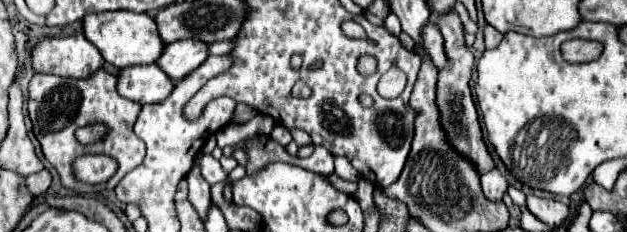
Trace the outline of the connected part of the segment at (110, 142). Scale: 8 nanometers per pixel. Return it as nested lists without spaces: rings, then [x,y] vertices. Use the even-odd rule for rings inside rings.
[[[99,68],[87,80],[63,78],[63,76],[51,76],[51,74],[35,74],[29,82],[27,112],[29,112],[29,118],[33,122],[33,132],[39,140],[39,144],[41,144],[43,156],[45,156],[45,160],[49,160],[57,168],[57,172],[61,176],[61,184],[69,190],[79,192],[79,194],[93,194],[93,192],[99,192],[99,190],[115,188],[117,182],[129,170],[133,170],[145,156],[143,140],[139,140],[133,134],[133,124],[139,116],[141,104],[119,96],[115,92],[115,80],[117,78],[113,74]],[[97,120],[103,122],[109,128],[109,134],[107,134],[105,142],[99,142],[99,152],[95,152],[95,154],[105,154],[119,164],[115,176],[109,178],[107,182],[99,184],[99,186],[77,180],[75,170],[73,170],[73,162],[79,156],[91,154],[91,152],[85,150],[85,146],[81,146],[75,140],[75,130],[79,126],[85,126],[85,124],[91,124],[91,122],[97,122]]]

